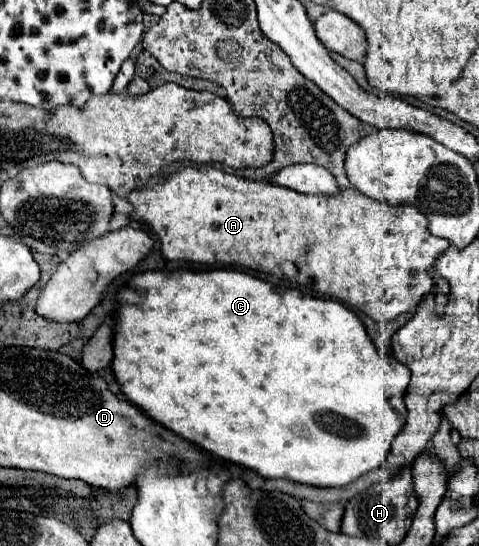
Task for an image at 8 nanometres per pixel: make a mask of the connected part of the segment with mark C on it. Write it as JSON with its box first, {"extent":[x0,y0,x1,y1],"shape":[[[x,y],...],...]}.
{"extent":[112,269,410,487],"shape":[[[178,269],[172,273],[144,271],[134,275],[130,279],[130,285],[118,291],[116,299],[118,311],[112,371],[116,375],[120,391],[154,423],[170,429],[172,433],[184,437],[194,445],[200,445],[218,459],[254,469],[266,479],[290,479],[294,483],[314,487],[344,487],[356,481],[360,475],[378,469],[384,463],[392,439],[400,433],[402,425],[406,423],[404,395],[410,382],[410,370],[396,359],[380,357],[378,349],[366,335],[362,321],[340,301],[318,299],[297,289],[282,290],[250,273],[236,269]]]}

